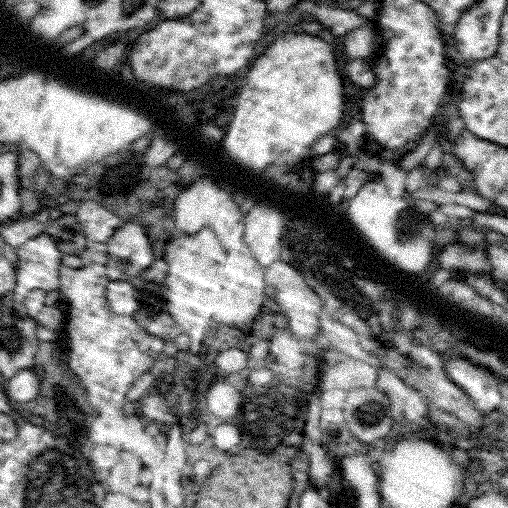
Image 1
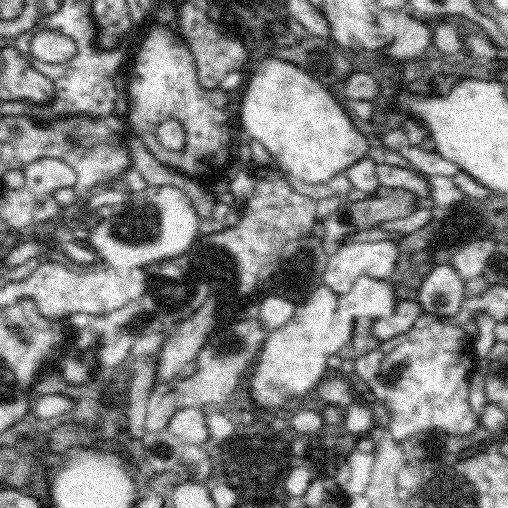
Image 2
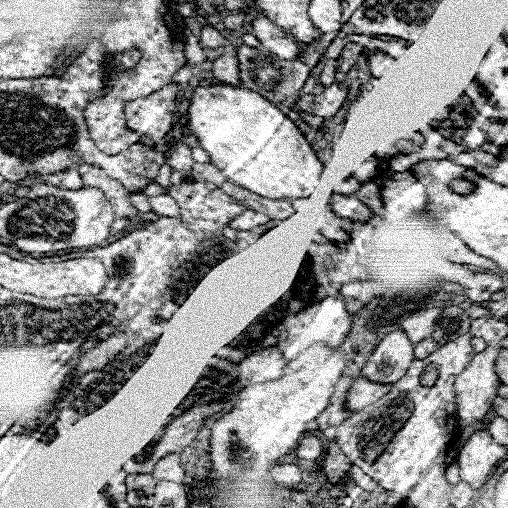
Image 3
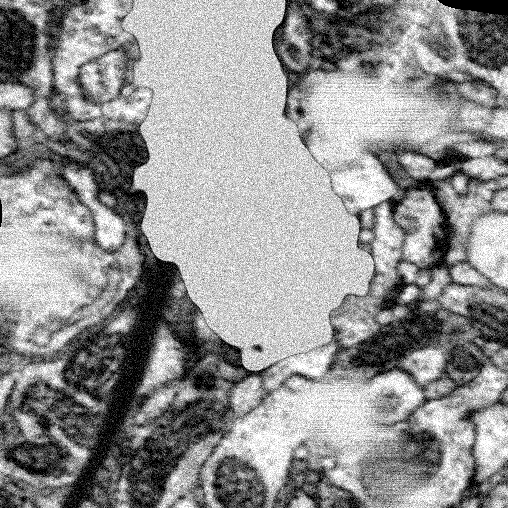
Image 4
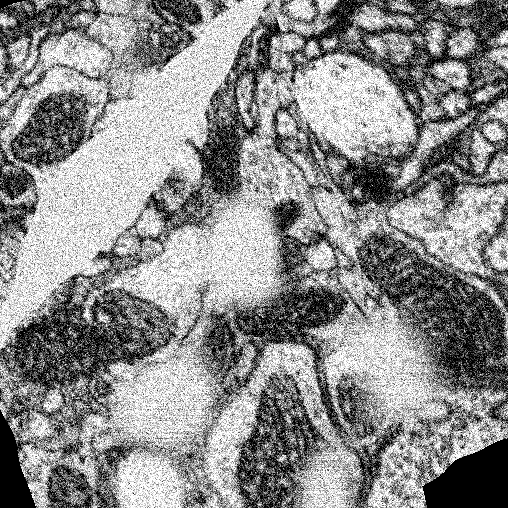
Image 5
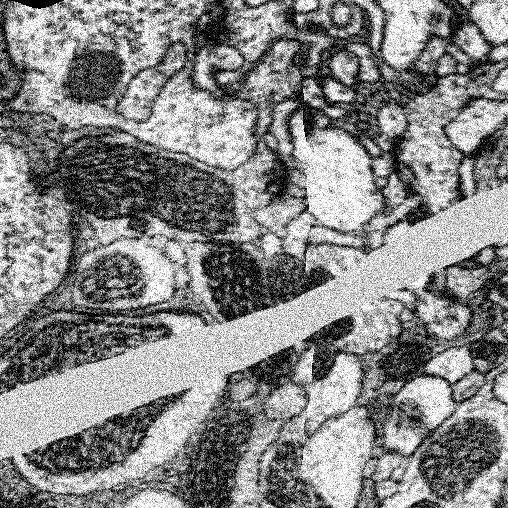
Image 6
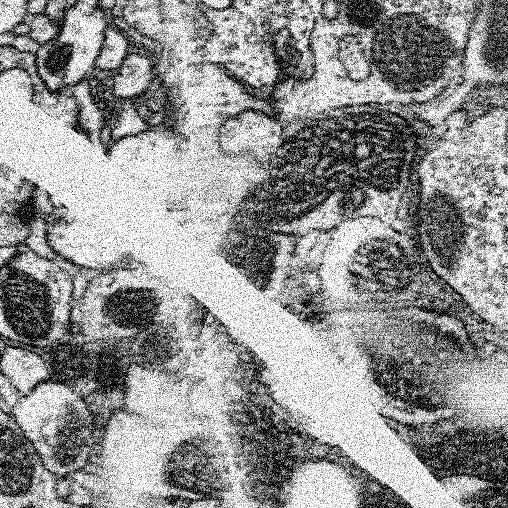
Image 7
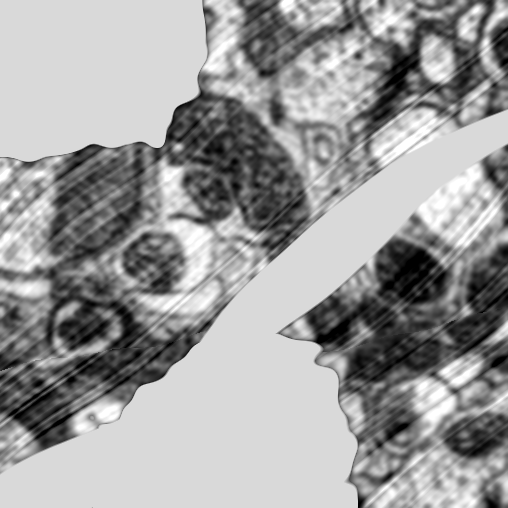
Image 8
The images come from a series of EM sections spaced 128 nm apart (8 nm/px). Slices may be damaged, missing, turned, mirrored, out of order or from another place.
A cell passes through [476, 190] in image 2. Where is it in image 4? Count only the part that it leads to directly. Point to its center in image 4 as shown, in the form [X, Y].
[462, 274]

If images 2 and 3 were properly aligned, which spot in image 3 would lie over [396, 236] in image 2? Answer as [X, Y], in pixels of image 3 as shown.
[359, 290]

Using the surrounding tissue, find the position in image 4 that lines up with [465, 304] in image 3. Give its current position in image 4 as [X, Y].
[481, 336]

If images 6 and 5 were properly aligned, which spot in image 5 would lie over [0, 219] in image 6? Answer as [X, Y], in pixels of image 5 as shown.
[443, 424]

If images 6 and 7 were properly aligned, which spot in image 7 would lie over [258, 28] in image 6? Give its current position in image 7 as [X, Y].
[219, 39]

